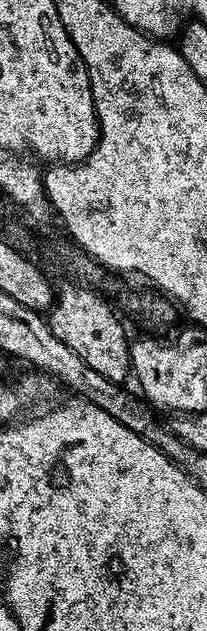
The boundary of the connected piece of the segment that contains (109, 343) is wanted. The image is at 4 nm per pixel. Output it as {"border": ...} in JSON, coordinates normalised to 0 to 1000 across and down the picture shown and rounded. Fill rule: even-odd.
{"border":[[[362,450],[280,461],[266,483],[237,493],[237,515],[256,532],[295,539],[295,545],[353,552],[449,590],[488,590],[507,602],[609,607],[633,593],[633,542],[614,536],[614,523],[556,491],[473,466],[473,458],[420,450]]]}

